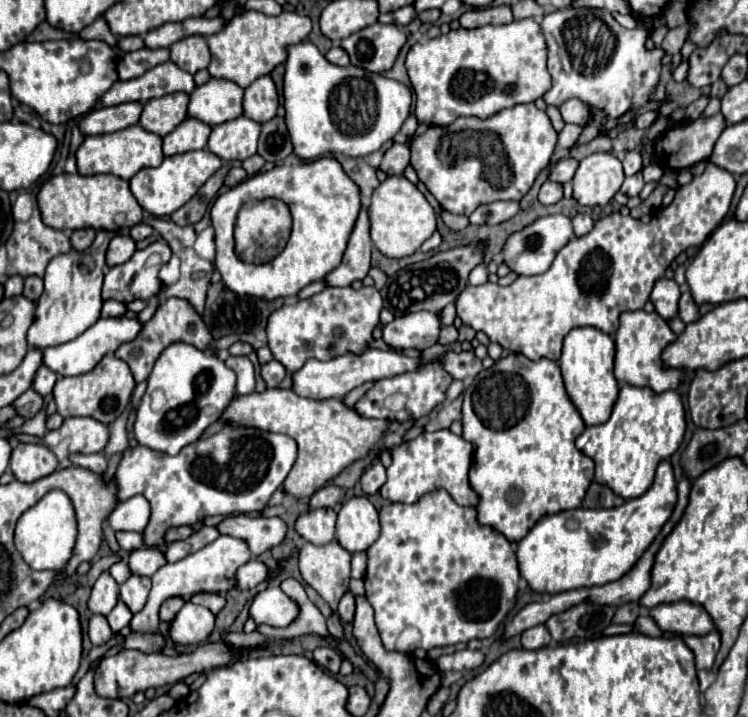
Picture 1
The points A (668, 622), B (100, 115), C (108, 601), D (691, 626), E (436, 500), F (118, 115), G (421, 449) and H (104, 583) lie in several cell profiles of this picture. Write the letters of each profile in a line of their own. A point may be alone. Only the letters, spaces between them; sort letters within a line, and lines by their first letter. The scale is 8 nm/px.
A D
B F
C H
E
G

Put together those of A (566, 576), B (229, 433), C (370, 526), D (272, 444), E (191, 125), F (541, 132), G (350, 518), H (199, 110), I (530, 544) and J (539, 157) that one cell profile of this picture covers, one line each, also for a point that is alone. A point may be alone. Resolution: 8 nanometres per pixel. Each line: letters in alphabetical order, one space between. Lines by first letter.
A I
B D
C G
E
F J
H

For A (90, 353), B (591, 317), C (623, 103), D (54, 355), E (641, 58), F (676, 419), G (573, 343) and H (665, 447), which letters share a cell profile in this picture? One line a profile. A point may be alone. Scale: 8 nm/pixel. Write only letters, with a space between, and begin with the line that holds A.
A D
B
C E
F H
G

